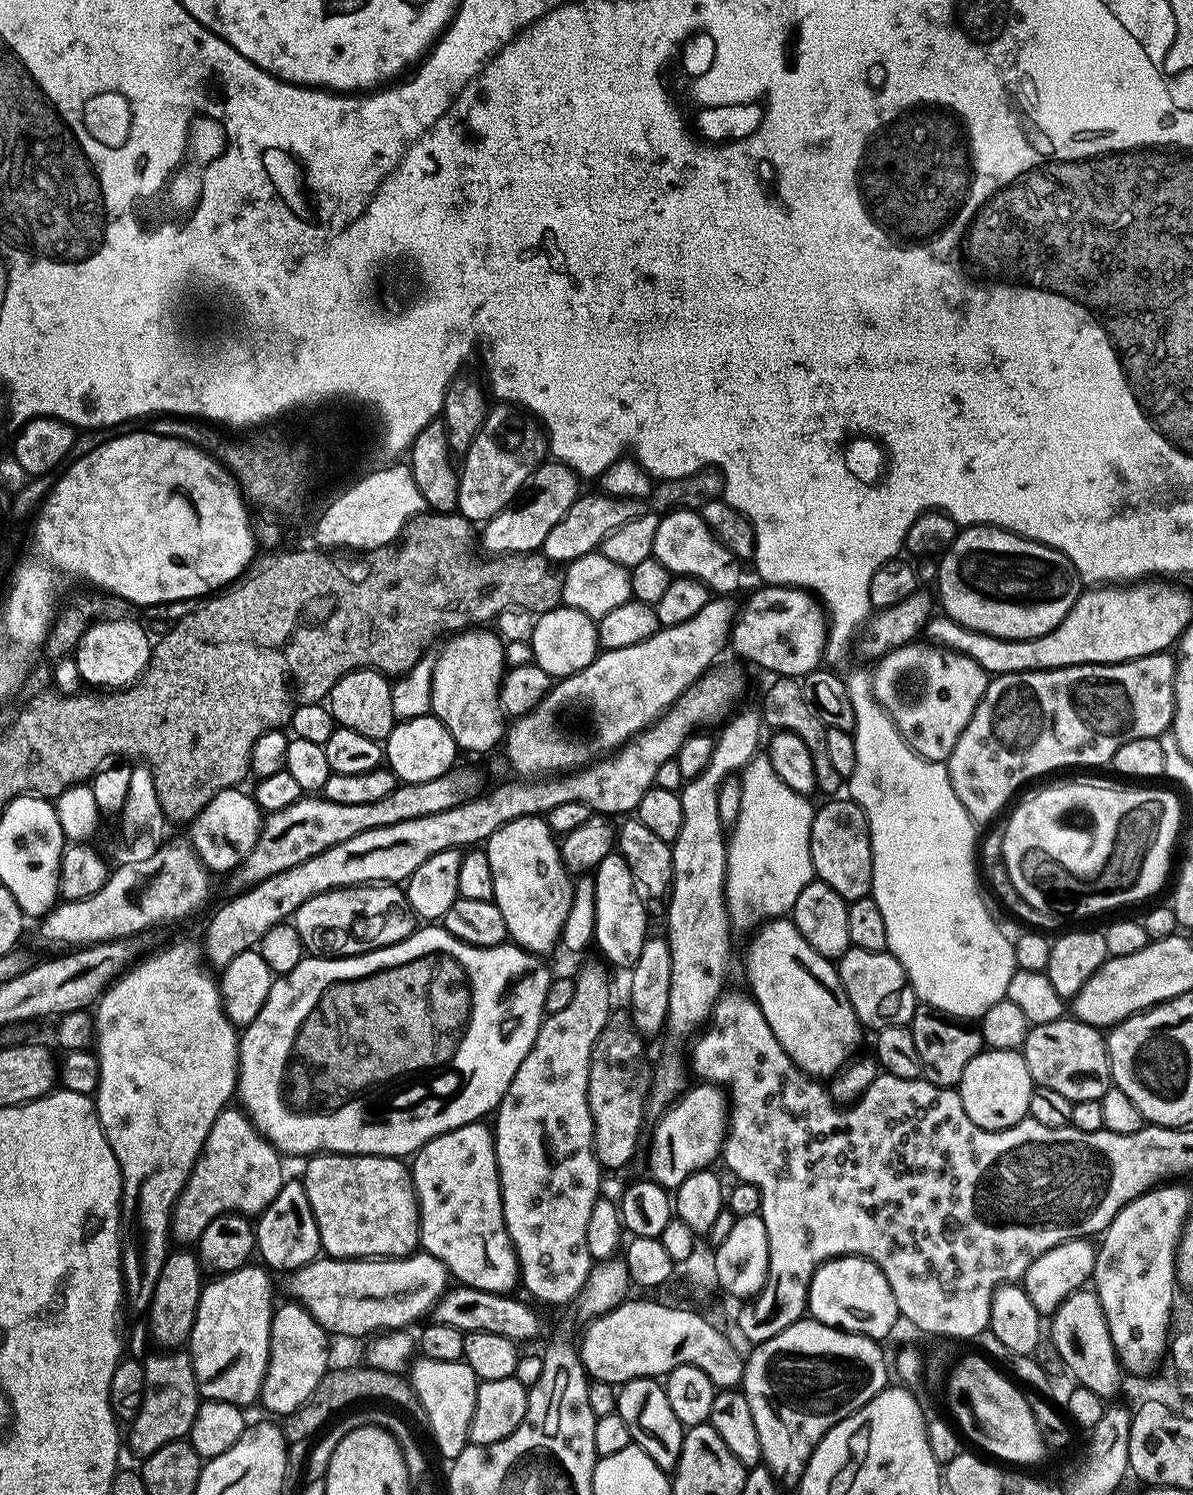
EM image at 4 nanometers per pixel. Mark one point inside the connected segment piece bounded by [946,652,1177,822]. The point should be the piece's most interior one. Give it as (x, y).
(1027, 724)

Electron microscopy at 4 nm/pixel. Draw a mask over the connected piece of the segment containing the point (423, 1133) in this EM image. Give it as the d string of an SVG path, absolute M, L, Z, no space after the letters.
M420 926L415 932L410 933L402 942L391 944L385 948L379 948L373 952L367 952L361 956L342 956L339 958L325 958L323 956L309 955L307 958L298 962L294 970L290 970L287 976L281 976L273 979L270 986L270 994L254 1022L247 1025L242 1032L242 1092L244 1088L244 1100L248 1103L247 1111L250 1113L250 1119L256 1128L262 1133L264 1139L268 1140L276 1148L277 1152L292 1156L311 1157L316 1153L324 1154L347 1154L349 1156L394 1156L397 1158L411 1157L426 1142L430 1142L436 1136L446 1134L458 1126L475 1124L485 1119L484 1115L495 1113L499 1108L510 1082L514 1082L514 1074L518 1074L518 1066L522 1066L522 1058L530 1054L534 1042L538 1038L538 1030L544 1023L546 1005L548 1002L548 992L554 983L554 975L543 964L541 957L535 952L528 952L527 949L520 947L518 944L505 942L494 946L493 948L479 948L473 944L462 942L458 938L450 935L443 926Z

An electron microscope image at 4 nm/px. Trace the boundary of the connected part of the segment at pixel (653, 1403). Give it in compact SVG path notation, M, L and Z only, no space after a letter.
M643 1376L637 1380L627 1380L625 1384L619 1385L615 1412L630 1429L632 1443L646 1450L646 1454L650 1454L650 1458L654 1458L654 1462L658 1462L660 1468L675 1469L678 1458L682 1454L686 1428L680 1423L678 1414L670 1410L670 1398L659 1379Z

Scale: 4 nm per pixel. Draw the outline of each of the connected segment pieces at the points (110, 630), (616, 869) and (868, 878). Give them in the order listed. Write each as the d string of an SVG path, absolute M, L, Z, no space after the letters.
M106 620L88 628L74 649L76 675L81 681L100 688L96 690L127 690L143 676L152 660L153 641L148 641L148 632L136 620Z
M618 854L606 856L594 869L596 884L594 883L594 895L596 897L596 935L594 937L595 947L600 947L600 952L612 964L624 970L631 969L638 962L638 954L642 954L642 946L647 942L650 935L648 919L650 913L644 907L642 898L638 898L638 890L634 890L634 878L630 878L630 866Z
M832 798L829 804L824 804L815 809L812 817L812 829L810 830L810 858L813 860L813 870L815 872L815 879L820 880L826 886L830 886L830 890L834 890L834 894L838 894L846 901L857 900L863 896L869 895L872 891L872 843L870 842L870 826L866 814L857 805L856 801L851 798L845 800L836 800L840 798Z

